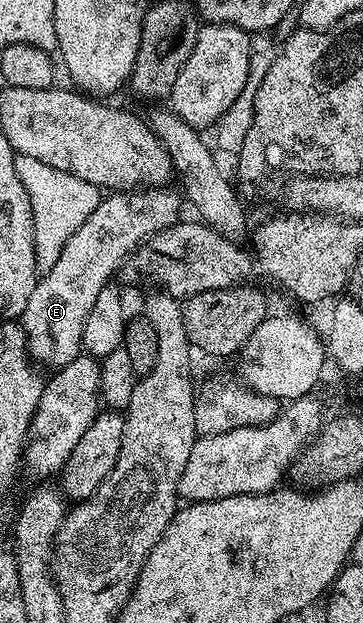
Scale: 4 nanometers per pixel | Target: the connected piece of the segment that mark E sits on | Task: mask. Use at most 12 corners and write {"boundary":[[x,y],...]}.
{"boundary":[[165,187],[99,199],[20,317],[35,361],[83,351],[88,314],[179,223]]}

